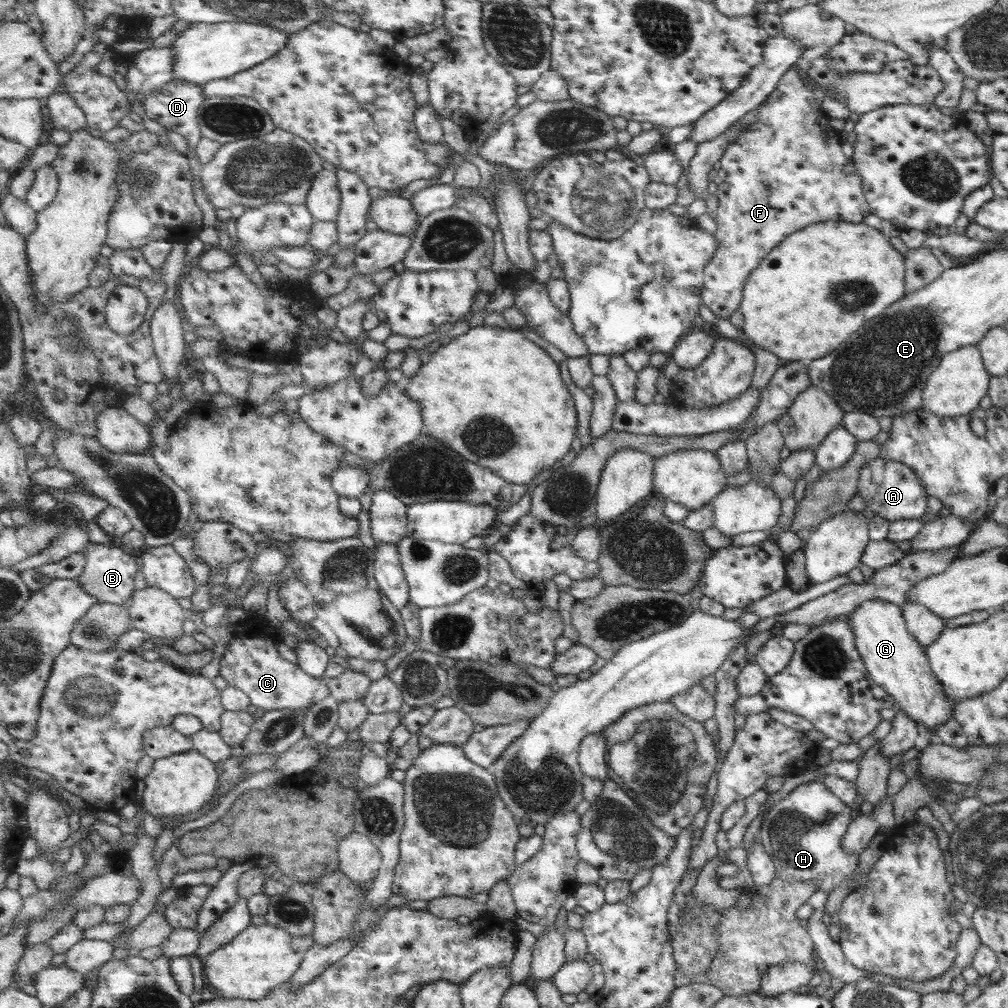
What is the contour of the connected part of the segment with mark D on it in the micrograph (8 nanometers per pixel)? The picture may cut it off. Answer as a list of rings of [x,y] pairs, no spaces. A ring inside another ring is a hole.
[[[177,79],[168,82],[165,87],[157,89],[147,97],[146,112],[151,120],[159,123],[165,130],[182,135],[186,139],[188,152],[190,150],[196,151],[197,145],[203,137],[198,112],[205,99],[206,94],[202,85]]]

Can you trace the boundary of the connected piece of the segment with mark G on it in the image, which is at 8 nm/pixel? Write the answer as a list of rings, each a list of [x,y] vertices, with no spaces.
[[[872,599],[861,602],[848,616],[846,623],[849,630],[852,630],[854,647],[858,650],[867,674],[871,680],[875,681],[875,684],[878,684],[891,696],[897,704],[896,708],[903,709],[911,720],[914,720],[916,724],[918,722],[923,724],[929,732],[934,732],[936,726],[948,721],[948,718],[952,717],[952,704],[944,698],[944,692],[932,675],[927,657],[920,644],[907,632],[900,609],[893,604],[883,604],[883,602],[876,602]]]

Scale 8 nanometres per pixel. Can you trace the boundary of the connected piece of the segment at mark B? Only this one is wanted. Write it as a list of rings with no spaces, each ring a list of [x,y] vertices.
[[[119,542],[112,545],[92,544],[85,547],[87,562],[83,574],[77,576],[79,586],[95,596],[97,602],[119,604],[128,603],[132,599],[135,590],[135,576],[139,572],[140,561],[136,556],[131,556],[129,549],[122,546]]]

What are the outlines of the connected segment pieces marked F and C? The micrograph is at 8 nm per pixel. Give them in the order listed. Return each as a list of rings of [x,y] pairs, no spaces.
[[[793,65],[781,75],[776,87],[756,107],[757,120],[747,124],[747,130],[723,149],[718,160],[726,176],[715,192],[717,208],[713,214],[716,229],[712,236],[717,240],[717,248],[705,267],[702,288],[702,305],[717,317],[727,319],[741,306],[742,288],[749,274],[786,235],[816,222],[842,220],[861,223],[870,213],[861,192],[861,179],[856,174],[841,171],[847,163],[852,163],[841,151],[841,134],[831,128],[830,118],[819,108],[812,89],[799,78],[796,68]]]
[[[233,638],[227,644],[219,664],[220,676],[229,686],[247,693],[252,704],[258,708],[258,714],[284,708],[307,710],[330,695],[327,679],[315,678],[297,662],[294,664],[281,658],[275,644],[251,644],[251,638]]]

